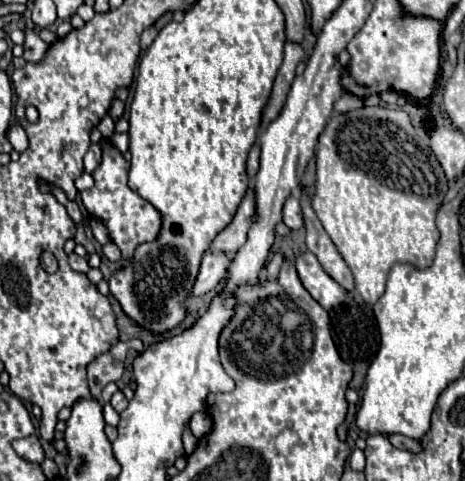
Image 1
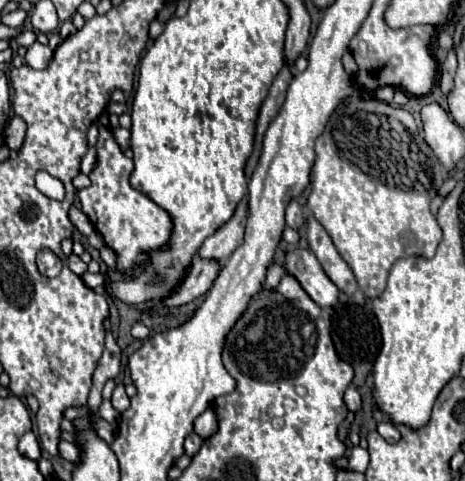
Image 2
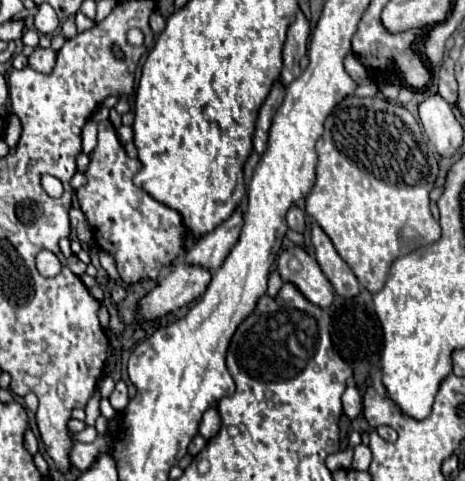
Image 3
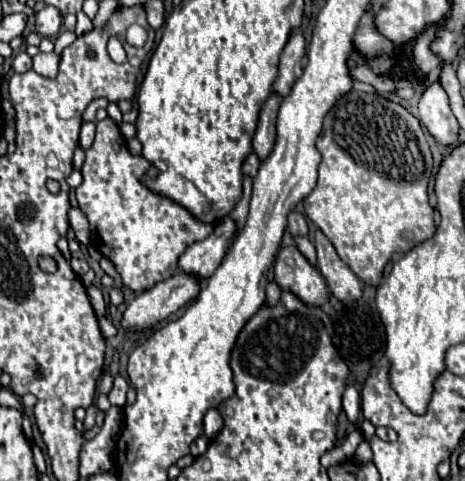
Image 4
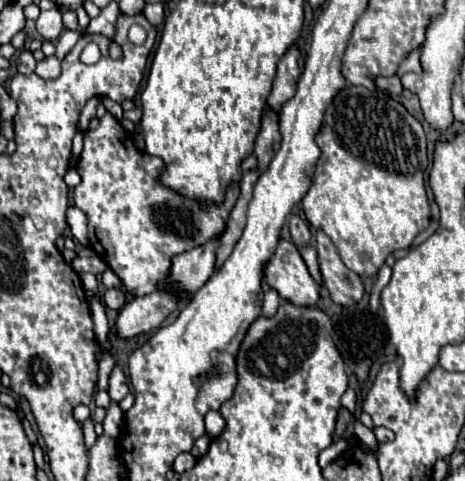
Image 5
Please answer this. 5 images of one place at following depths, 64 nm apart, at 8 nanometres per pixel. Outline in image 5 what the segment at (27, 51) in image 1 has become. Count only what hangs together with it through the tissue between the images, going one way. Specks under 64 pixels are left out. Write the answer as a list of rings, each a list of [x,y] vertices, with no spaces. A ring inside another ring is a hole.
[[[48,56],[46,60],[38,62],[36,74],[40,78],[58,78],[60,76],[60,60],[56,56]]]

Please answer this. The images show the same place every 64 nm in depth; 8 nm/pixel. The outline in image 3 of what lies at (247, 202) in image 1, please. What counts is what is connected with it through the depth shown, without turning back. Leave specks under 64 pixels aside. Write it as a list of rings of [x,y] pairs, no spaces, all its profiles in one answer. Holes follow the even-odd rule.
[[[236,210],[228,220],[224,220],[224,224],[216,226],[210,234],[206,234],[206,240],[200,238],[192,246],[188,246],[184,262],[214,272],[216,268],[220,268],[232,246],[238,242],[242,224],[244,224],[242,214],[240,210]]]

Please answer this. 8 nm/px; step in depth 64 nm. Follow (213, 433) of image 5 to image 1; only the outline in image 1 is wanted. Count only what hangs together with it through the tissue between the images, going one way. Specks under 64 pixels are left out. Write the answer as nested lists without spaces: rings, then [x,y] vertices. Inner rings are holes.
[[[196,412],[190,420],[190,430],[196,438],[206,436],[212,430],[212,424],[208,424],[208,414],[206,412]]]

